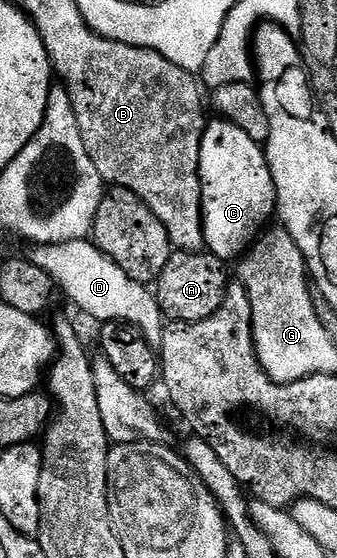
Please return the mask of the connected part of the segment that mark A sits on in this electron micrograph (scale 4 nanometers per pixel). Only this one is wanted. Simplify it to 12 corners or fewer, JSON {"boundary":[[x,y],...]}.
{"boundary":[[174,251],[155,281],[166,321],[194,324],[225,301],[226,261]]}

